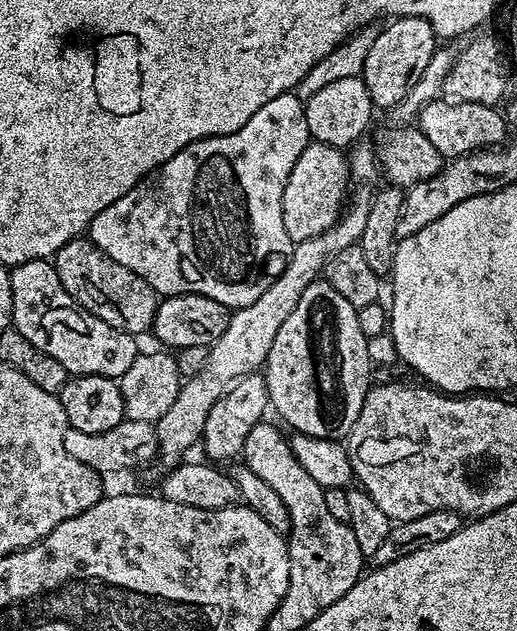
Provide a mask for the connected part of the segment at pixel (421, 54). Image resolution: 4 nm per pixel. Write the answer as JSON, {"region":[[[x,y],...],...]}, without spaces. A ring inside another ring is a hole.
{"region":[[[398,18],[387,23],[388,26],[368,46],[364,54],[364,71],[362,77],[366,84],[366,92],[370,92],[373,107],[391,108],[397,106],[418,84],[422,72],[426,72],[426,64],[436,55],[438,39],[434,28],[421,18]]]}

